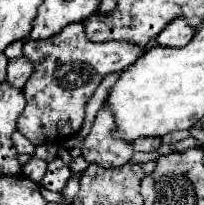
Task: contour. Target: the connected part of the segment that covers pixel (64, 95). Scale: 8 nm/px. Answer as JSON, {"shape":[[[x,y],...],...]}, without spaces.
{"shape":[[[71,23],[51,39],[29,39],[23,45],[23,57],[33,63],[33,75],[23,87],[27,105],[17,119],[17,131],[23,133],[33,145],[65,141],[79,131],[85,117],[85,105],[103,77],[127,69],[139,59],[139,55],[143,55],[143,51],[145,49],[125,41],[87,41],[83,23]]]}

